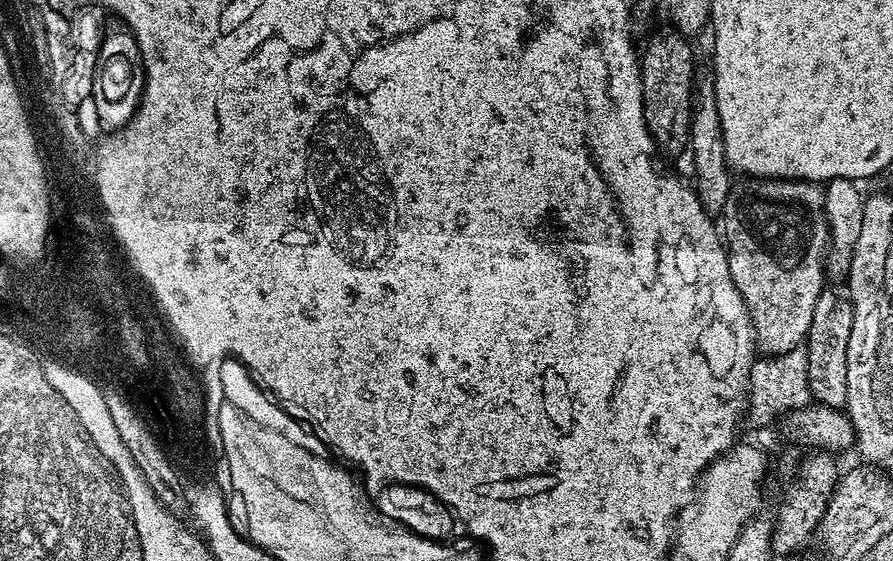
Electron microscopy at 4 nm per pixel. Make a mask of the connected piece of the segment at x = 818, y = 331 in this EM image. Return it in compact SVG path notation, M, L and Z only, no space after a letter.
M831 288L821 291L804 347L809 356L808 376L812 397L817 403L831 408L843 409L848 403L846 351L849 350L852 325L853 306L847 295L838 294Z

